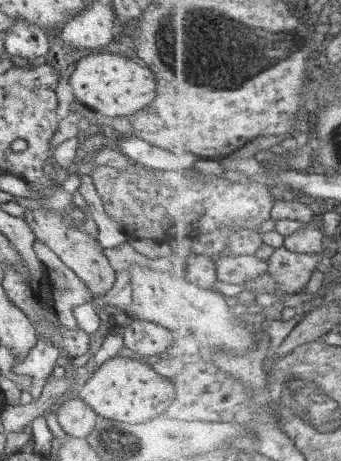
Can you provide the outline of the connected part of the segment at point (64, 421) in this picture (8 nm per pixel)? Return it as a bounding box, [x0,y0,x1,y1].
[56,398,96,439]

